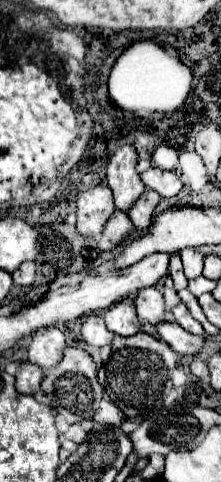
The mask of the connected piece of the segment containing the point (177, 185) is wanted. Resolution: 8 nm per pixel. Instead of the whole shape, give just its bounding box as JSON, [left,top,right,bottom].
[141,168,183,198]

